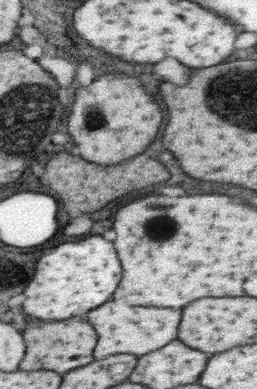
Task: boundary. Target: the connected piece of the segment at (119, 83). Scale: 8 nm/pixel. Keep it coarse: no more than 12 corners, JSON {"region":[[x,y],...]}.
{"region":[[138,79],[78,89],[70,131],[102,166],[144,153],[162,119]]}

